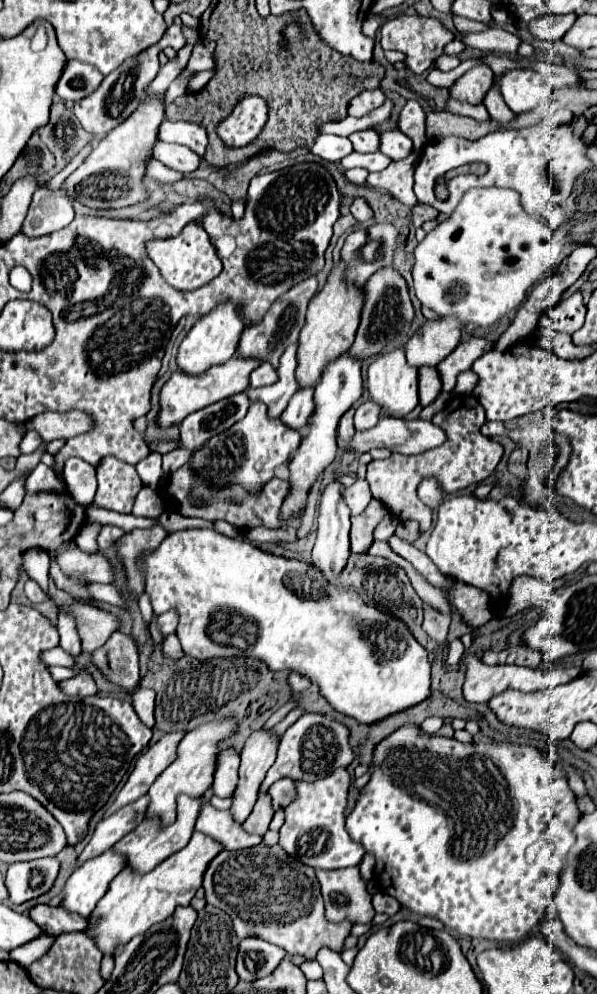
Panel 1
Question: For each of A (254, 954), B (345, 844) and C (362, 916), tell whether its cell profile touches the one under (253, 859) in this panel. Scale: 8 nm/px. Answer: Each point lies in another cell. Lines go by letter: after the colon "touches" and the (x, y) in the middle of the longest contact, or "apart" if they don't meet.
A: touches (265, 940)
B: touches (295, 857)
C: touches (324, 904)

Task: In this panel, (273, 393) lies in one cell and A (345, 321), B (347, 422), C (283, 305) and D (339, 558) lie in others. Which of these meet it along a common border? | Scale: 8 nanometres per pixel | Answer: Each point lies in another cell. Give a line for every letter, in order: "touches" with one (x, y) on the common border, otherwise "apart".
A: touches (295, 367)
B: apart
C: touches (283, 352)
D: apart

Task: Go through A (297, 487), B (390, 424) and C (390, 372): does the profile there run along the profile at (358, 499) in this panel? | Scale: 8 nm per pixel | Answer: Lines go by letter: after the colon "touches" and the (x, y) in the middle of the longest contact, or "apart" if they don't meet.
A: apart
B: apart
C: apart

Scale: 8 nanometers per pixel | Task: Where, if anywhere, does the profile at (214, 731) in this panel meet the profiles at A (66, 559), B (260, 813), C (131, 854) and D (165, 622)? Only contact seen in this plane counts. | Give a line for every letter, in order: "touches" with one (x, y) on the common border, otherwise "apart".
A: apart
B: apart
C: touches (176, 810)
D: apart

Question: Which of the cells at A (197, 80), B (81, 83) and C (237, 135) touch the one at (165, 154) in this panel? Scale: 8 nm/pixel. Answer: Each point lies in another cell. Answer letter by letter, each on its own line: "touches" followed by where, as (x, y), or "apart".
A: apart
B: apart
C: apart

